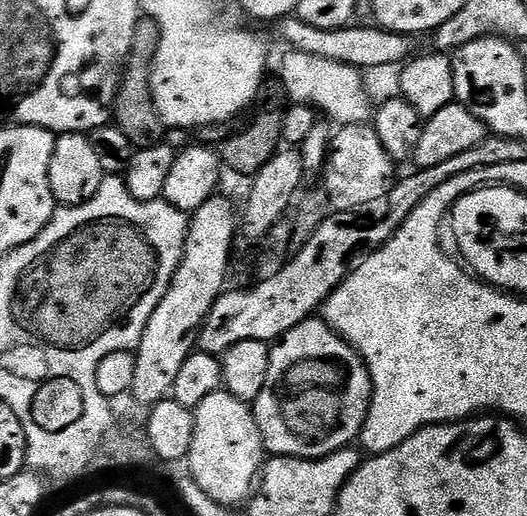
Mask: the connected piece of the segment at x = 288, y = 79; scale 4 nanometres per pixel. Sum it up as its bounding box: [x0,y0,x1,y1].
[279,51,373,126]

